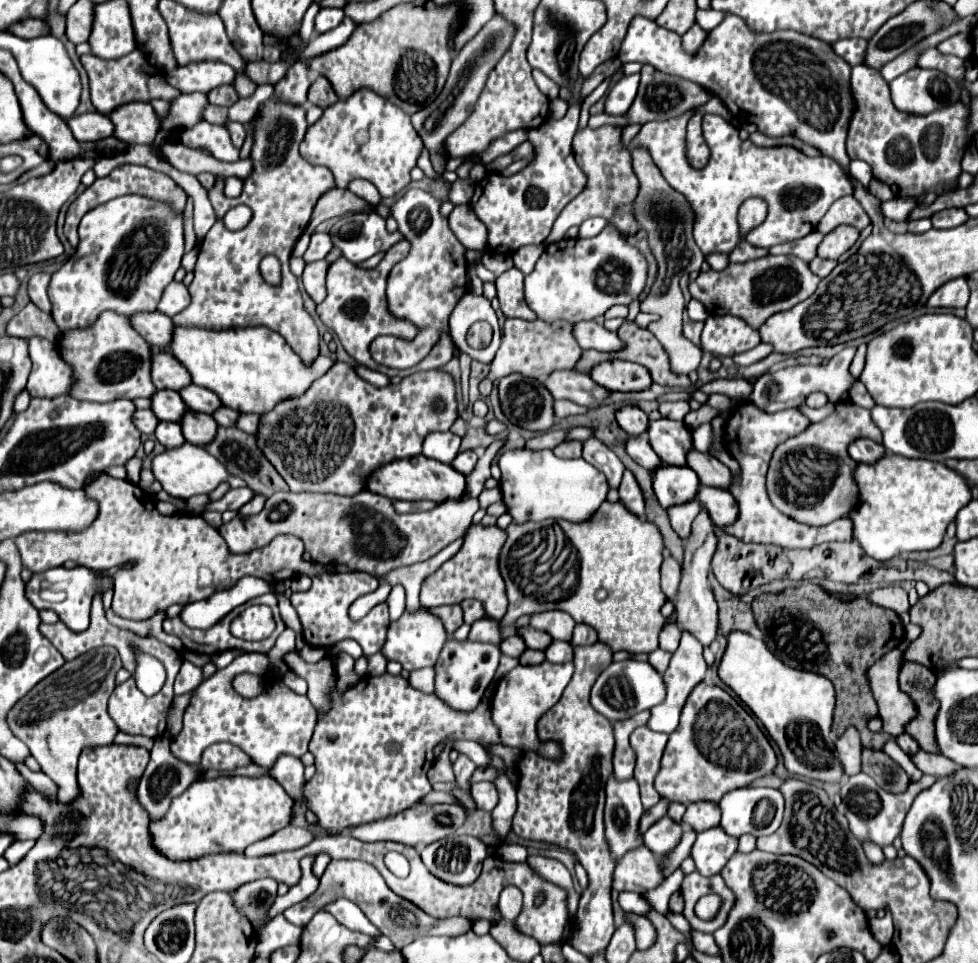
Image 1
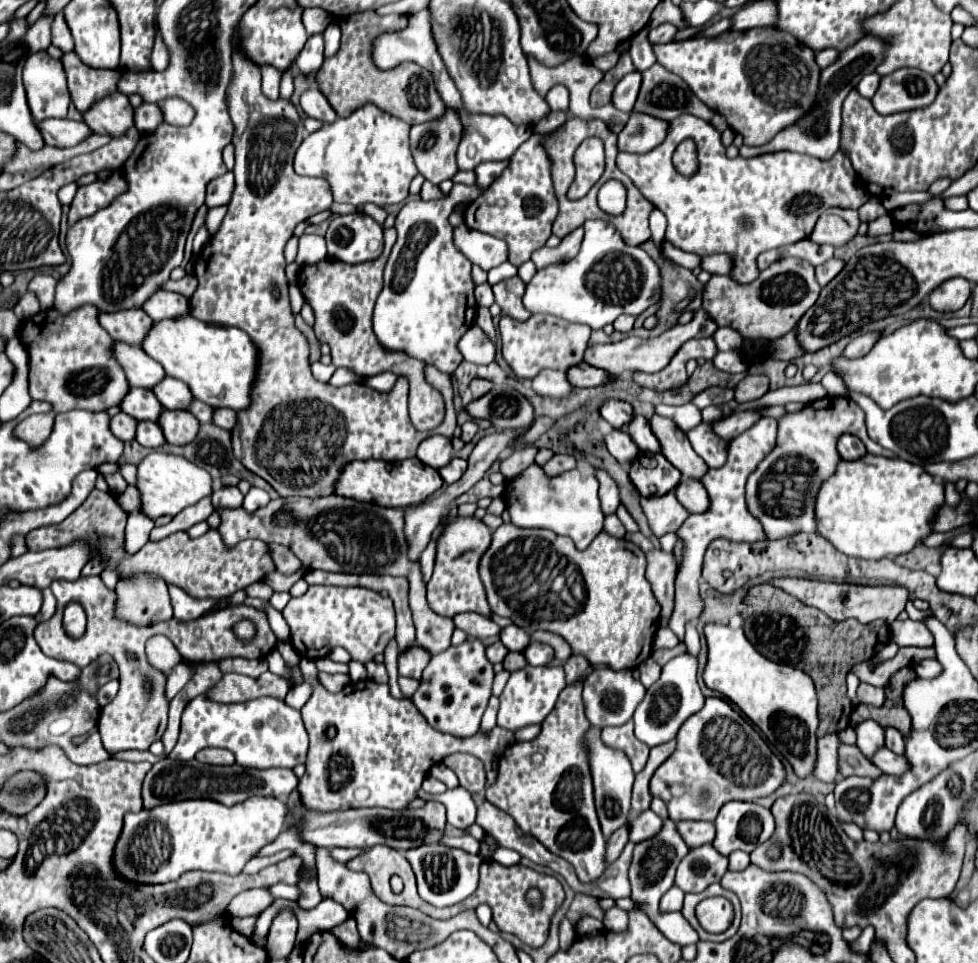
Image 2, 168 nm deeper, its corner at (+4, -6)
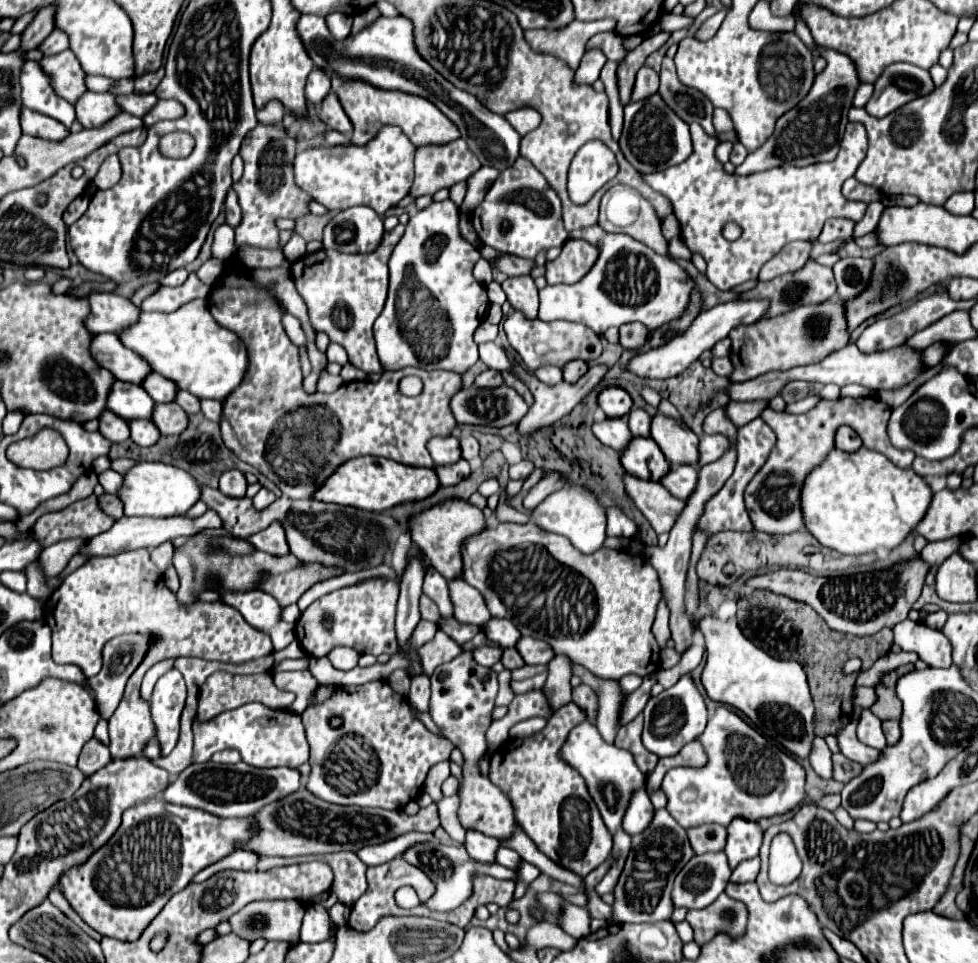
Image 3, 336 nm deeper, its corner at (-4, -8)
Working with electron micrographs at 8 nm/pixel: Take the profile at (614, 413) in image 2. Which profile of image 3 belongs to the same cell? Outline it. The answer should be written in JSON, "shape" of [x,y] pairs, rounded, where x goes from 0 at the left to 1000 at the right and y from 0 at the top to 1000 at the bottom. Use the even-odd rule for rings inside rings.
{"shape":[[[620,403],[613,407],[611,411],[611,420],[613,424],[618,426],[618,430],[622,434],[634,434],[634,432],[640,432],[644,426],[646,426],[646,413],[640,405],[636,403]]]}

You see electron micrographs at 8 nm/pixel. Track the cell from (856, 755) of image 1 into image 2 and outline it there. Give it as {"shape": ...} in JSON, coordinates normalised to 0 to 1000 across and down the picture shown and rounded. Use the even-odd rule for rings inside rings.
{"shape":[[[845,762],[836,766],[836,785],[834,785],[834,800],[832,806],[840,812],[855,812],[859,810],[857,802],[857,764]]]}

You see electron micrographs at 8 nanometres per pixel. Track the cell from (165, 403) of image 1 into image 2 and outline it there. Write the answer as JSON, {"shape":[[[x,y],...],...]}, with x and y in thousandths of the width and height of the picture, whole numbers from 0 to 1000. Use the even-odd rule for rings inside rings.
{"shape":[[[133,403],[131,409],[127,411],[127,417],[121,420],[125,428],[129,428],[131,432],[139,434],[139,436],[155,436],[160,438],[166,422],[160,415],[155,405],[143,405],[143,403]]]}

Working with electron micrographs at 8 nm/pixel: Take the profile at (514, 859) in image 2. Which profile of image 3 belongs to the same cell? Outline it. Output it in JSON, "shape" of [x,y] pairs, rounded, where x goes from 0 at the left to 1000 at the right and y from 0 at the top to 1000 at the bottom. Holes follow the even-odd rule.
{"shape":[[[532,893],[526,908],[528,908],[528,928],[526,928],[526,933],[532,933],[532,930],[536,930],[538,920],[552,908],[552,903],[546,897],[542,897],[538,893]]]}

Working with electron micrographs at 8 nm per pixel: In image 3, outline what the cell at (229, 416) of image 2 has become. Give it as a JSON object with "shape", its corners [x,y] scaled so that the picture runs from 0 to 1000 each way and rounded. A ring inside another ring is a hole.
{"shape":[[[207,415],[207,430],[217,438],[225,438],[227,436],[227,417]]]}

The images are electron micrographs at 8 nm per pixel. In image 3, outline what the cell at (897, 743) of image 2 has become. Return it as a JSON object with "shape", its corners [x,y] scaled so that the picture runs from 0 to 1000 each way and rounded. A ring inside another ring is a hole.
{"shape":[[[906,748],[906,750],[902,750],[902,756],[904,756],[904,764],[906,764],[906,771],[908,771],[908,773],[916,773],[916,771],[920,768],[922,758],[920,758],[920,752],[918,752],[916,748]]]}

